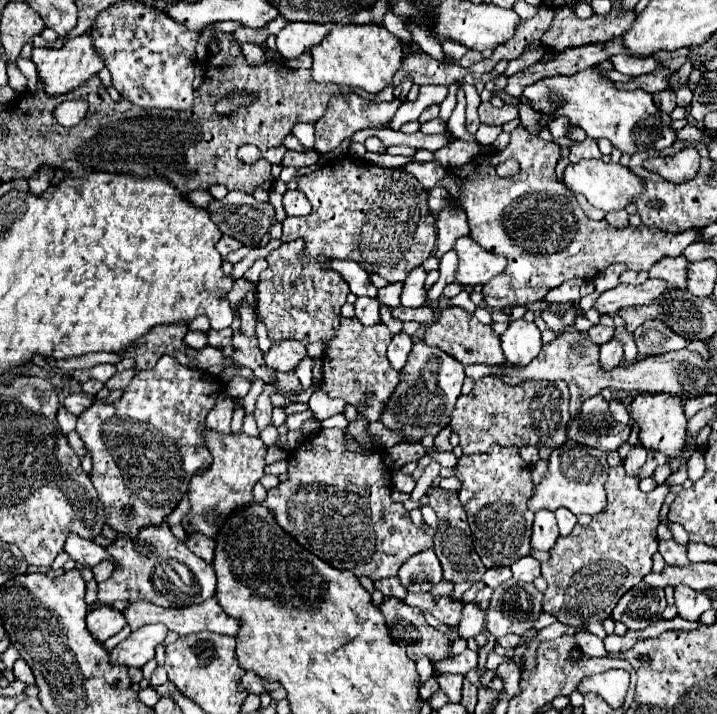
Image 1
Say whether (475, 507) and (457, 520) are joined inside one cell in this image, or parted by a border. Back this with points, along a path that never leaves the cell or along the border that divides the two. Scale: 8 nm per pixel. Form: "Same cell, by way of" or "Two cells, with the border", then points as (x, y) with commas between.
Two cells, with the border (458, 492), (459, 500), (467, 513), (475, 552), (483, 561), (486, 569)

